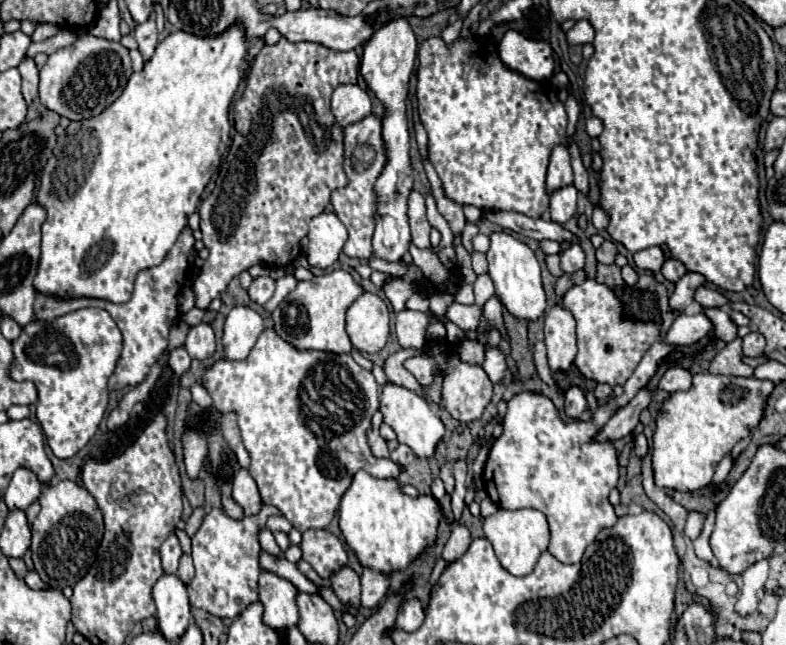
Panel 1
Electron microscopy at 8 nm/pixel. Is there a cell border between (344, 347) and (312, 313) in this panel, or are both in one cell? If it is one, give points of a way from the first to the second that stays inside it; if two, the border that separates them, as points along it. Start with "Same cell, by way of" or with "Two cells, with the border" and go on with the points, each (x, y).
Same cell, by way of (331, 332)

